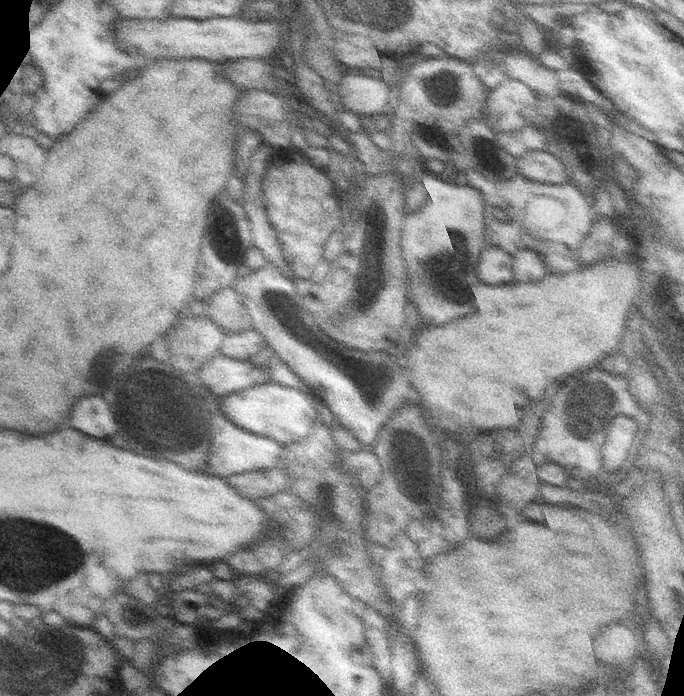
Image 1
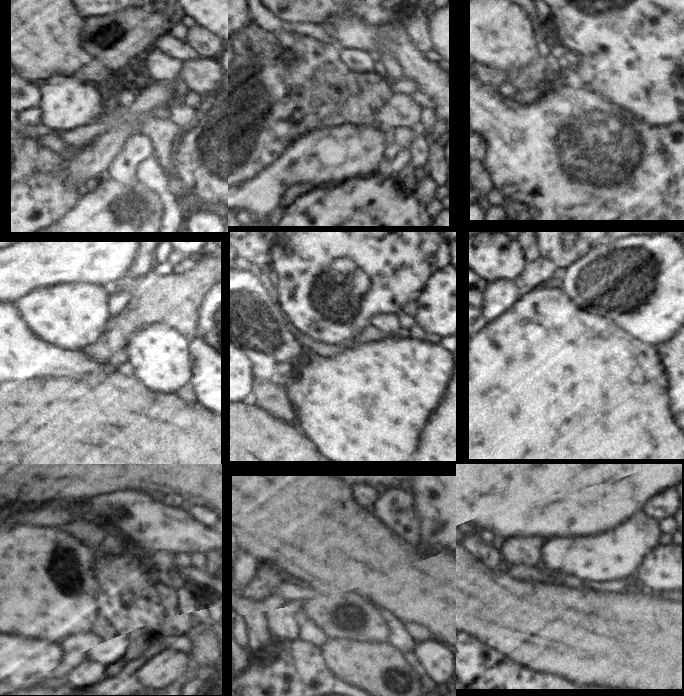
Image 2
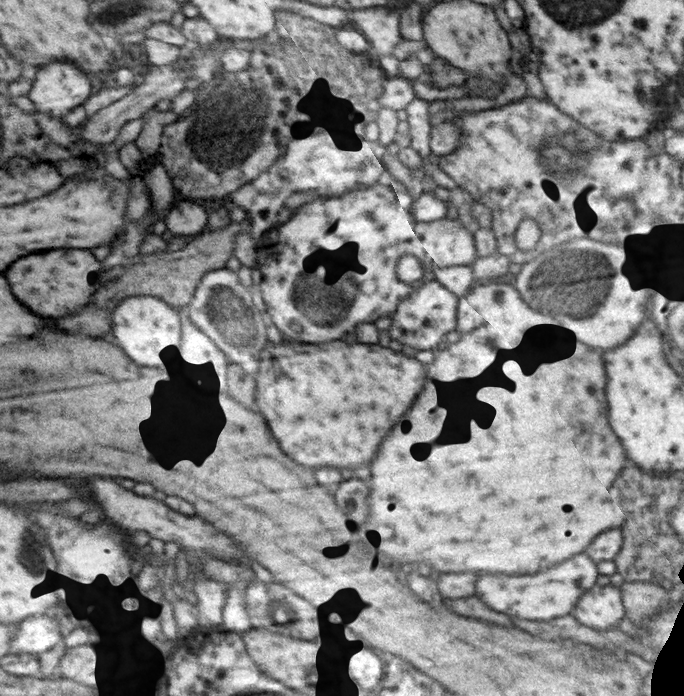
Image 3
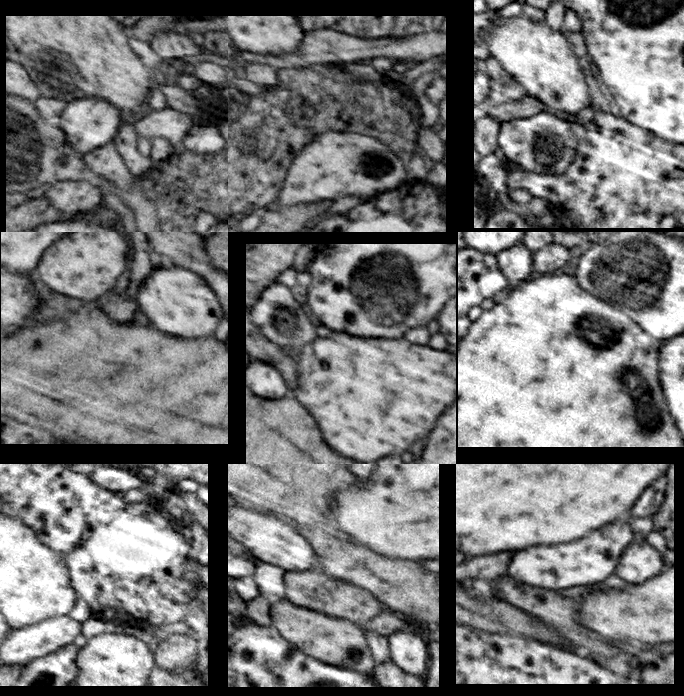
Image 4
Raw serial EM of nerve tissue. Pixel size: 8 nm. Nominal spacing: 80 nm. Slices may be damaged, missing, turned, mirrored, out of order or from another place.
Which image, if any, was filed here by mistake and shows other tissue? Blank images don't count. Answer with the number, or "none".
1

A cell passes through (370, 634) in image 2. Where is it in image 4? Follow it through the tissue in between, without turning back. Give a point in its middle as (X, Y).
(309, 590)

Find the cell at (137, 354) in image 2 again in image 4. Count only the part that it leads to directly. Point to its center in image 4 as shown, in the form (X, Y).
(179, 302)

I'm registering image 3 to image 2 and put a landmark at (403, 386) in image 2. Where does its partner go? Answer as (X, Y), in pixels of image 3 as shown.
(379, 395)

